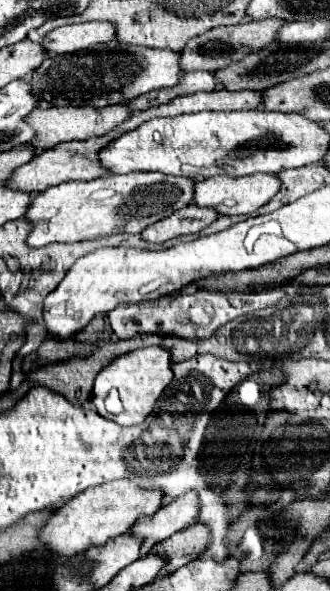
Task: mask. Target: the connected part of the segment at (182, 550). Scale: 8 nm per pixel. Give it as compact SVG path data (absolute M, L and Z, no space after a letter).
M193 525L183 531L177 531L175 535L161 541L159 545L153 545L149 551L165 555L167 563L163 565L163 571L173 573L175 569L187 565L191 559L197 559L199 555L203 555L207 541L209 541L207 529L203 525Z

